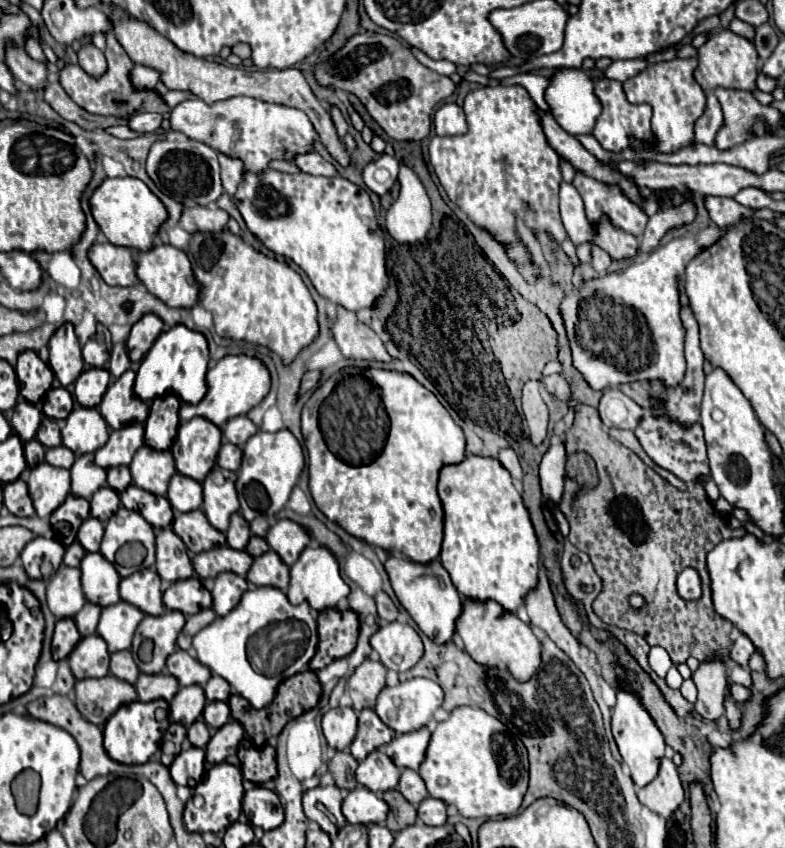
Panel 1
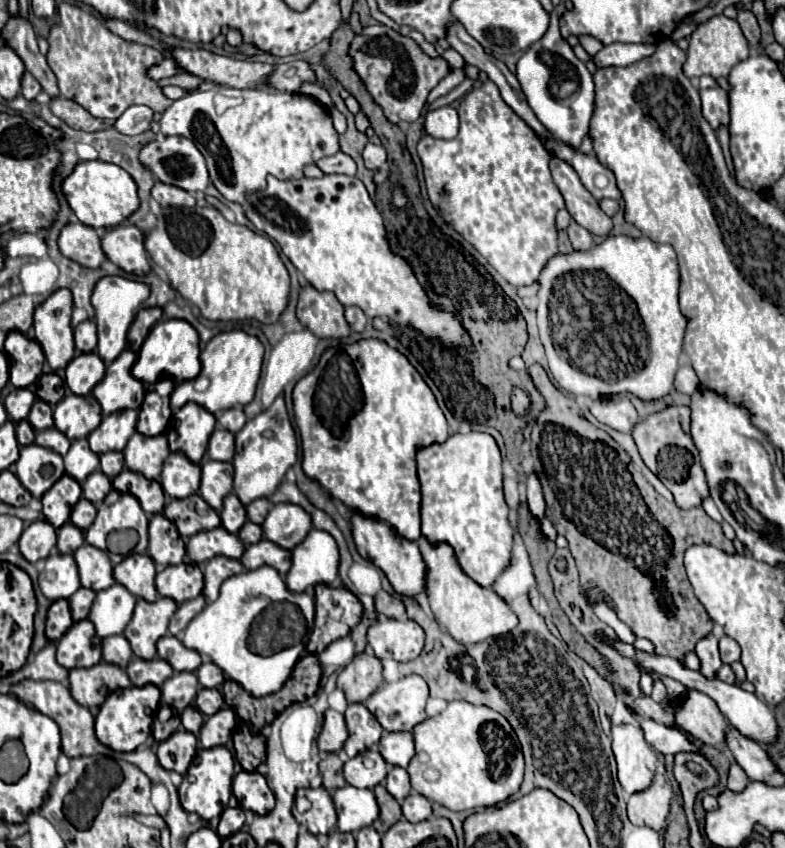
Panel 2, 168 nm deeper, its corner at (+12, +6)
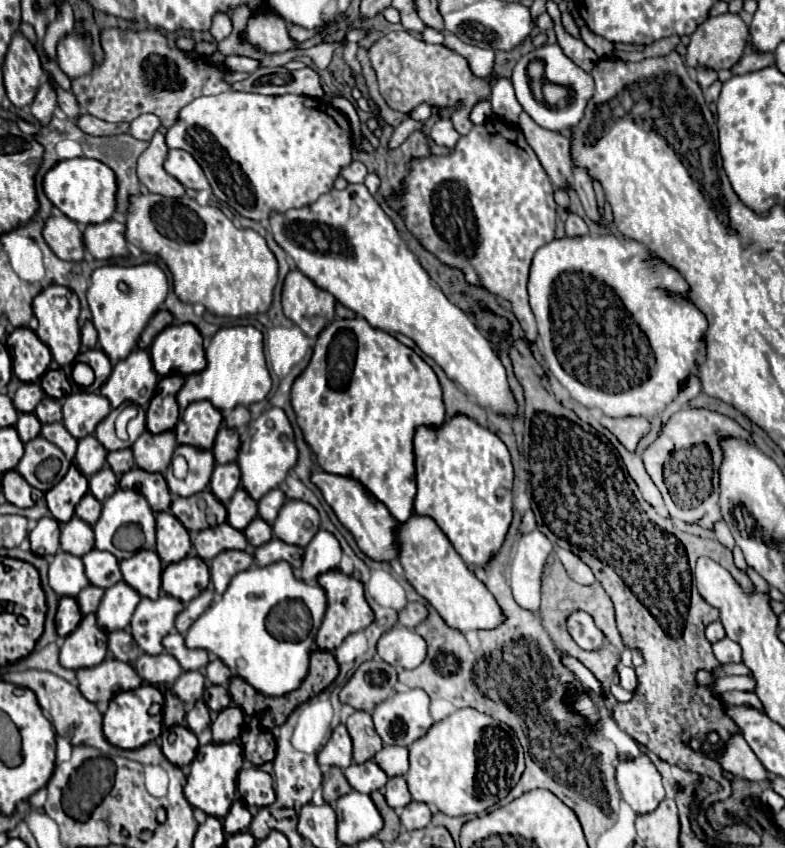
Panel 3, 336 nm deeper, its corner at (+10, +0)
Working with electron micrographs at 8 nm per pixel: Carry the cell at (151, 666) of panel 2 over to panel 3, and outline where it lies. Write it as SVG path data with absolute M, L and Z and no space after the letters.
M161 652L157 656L141 654L135 664L137 674L149 682L149 684L167 684L171 686L183 672L181 664L167 652Z

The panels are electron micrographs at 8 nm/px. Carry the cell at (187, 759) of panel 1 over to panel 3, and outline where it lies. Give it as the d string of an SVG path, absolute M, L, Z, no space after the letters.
M171 726L171 728L165 728L163 734L163 754L167 756L169 762L173 762L175 766L187 766L191 764L191 760L195 758L195 752L197 752L197 736L187 728L187 726Z

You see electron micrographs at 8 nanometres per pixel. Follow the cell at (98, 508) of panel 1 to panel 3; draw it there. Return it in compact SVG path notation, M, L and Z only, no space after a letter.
M103 466L99 472L95 472L95 476L89 480L89 490L93 492L93 496L97 500L105 500L109 498L115 490L119 488L119 478L117 474L109 468L109 466Z

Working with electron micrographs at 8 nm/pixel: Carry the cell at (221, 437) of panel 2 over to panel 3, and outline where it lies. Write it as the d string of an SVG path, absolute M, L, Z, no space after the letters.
M223 426L217 432L215 438L215 446L213 446L213 456L217 460L217 464L227 464L227 462L235 462L237 454L239 454L239 434L233 428Z

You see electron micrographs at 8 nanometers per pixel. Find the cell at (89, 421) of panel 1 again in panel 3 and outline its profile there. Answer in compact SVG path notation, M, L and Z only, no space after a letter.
M75 392L63 400L63 424L67 430L79 440L83 436L89 436L95 432L97 424L111 412L111 402L95 392Z

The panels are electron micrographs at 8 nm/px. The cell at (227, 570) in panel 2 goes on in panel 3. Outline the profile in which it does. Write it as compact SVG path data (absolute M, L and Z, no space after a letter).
M223 550L211 560L211 582L217 594L223 594L231 578L237 572L243 572L255 564L253 554L247 550Z

